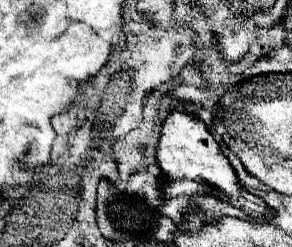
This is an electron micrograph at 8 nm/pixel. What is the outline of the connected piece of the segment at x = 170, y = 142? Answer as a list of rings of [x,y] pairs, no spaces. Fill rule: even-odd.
[[[175,109],[165,119],[161,139],[157,145],[157,159],[163,173],[171,177],[163,185],[163,205],[159,207],[159,211],[163,217],[169,217],[177,227],[181,227],[181,223],[189,217],[189,213],[195,211],[197,197],[213,195],[213,193],[217,193],[219,201],[231,207],[243,209],[253,219],[273,215],[273,209],[269,209],[269,205],[261,197],[249,193],[241,185],[235,169],[231,167],[229,159],[223,155],[221,145],[213,137],[213,133],[207,129],[207,125],[201,119],[187,115],[185,111]]]

